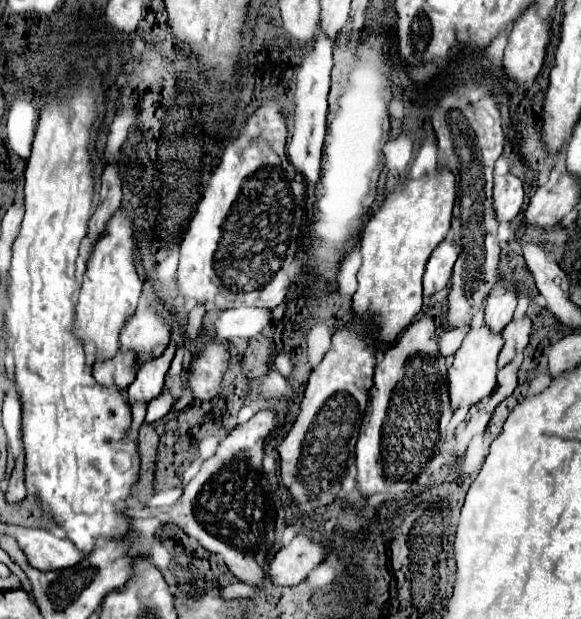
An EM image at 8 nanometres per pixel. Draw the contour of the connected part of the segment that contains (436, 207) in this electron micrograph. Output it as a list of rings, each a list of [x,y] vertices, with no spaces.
[[[445,167],[437,169],[433,175],[423,175],[419,179],[407,179],[397,183],[379,205],[379,209],[373,213],[373,217],[367,221],[361,235],[363,265],[357,273],[359,289],[353,295],[353,311],[359,317],[379,317],[379,339],[395,341],[397,335],[421,311],[421,295],[435,295],[437,291],[447,287],[459,255],[459,247],[455,245],[453,237],[447,237],[453,203],[455,175]]]

